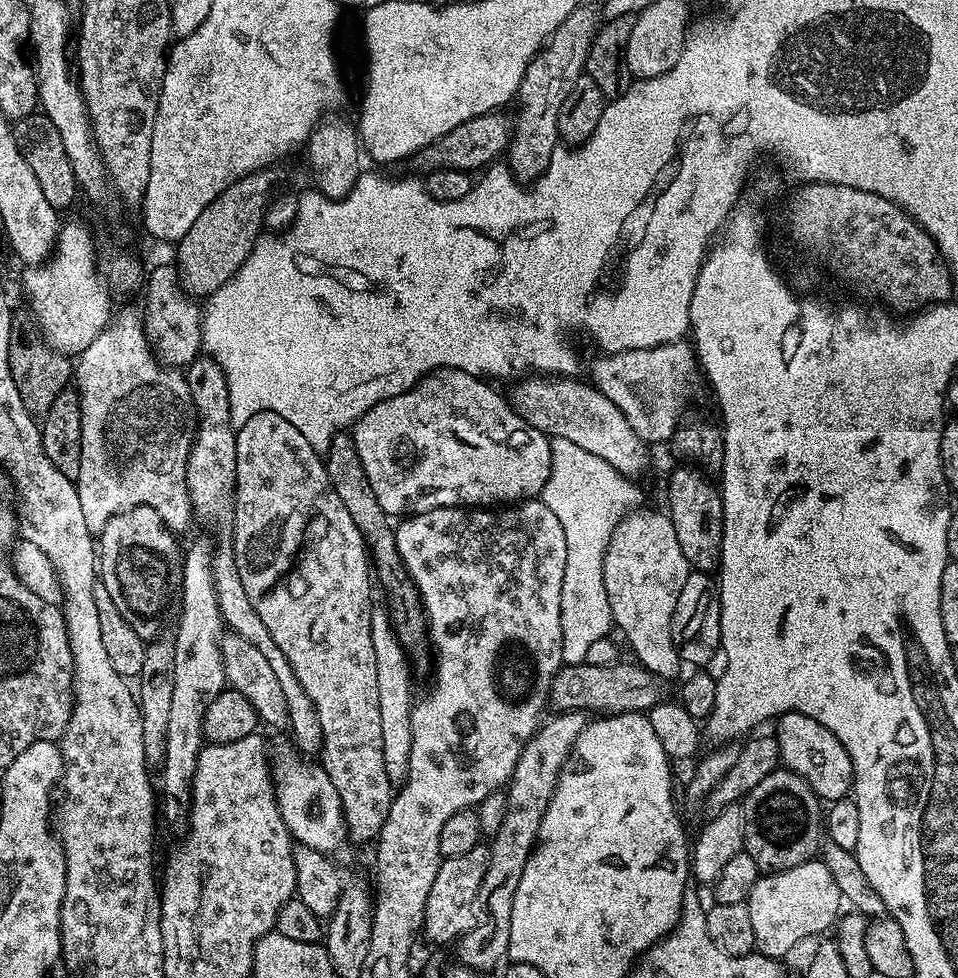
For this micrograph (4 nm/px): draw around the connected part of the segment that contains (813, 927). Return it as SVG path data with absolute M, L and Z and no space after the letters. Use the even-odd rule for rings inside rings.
M809 862L790 870L761 875L754 889L756 948L766 956L784 958L795 944L824 932L837 923L842 897L838 882L822 862Z

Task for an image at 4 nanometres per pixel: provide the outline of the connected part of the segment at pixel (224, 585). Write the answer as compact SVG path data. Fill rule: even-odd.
M224 542L220 549L218 547L215 549L212 557L212 577L216 583L220 612L224 616L225 625L233 633L246 638L246 642L250 642L250 646L262 650L262 654L266 657L266 662L270 662L270 667L274 670L278 682L282 682L282 694L286 694L288 724L290 729L292 728L293 737L291 736L291 739L296 748L304 754L319 753L324 743L322 742L322 722L318 722L318 710L314 706L314 702L310 702L310 694L306 694L298 674L294 674L294 666L290 666L286 654L282 654L282 650L278 648L278 642L274 642L274 638L270 636L266 622L262 622L262 618L258 616L258 610L254 610L254 606L250 602L250 594L246 594L246 586L242 586L242 578L238 574L236 555L232 553L231 543Z

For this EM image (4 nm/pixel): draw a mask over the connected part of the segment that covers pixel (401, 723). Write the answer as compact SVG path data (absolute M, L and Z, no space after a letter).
M373 607L370 634L374 638L374 658L378 666L378 706L382 710L382 762L391 780L400 782L408 774L410 746L412 745L410 714L414 695L412 696L412 676L408 673L410 658L394 634L392 619L388 617L387 607Z

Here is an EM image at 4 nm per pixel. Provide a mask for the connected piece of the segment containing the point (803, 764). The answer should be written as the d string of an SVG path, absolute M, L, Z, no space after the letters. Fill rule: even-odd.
M783 712L775 721L774 735L780 751L780 764L788 771L801 776L814 790L821 801L831 802L845 799L853 791L854 777L852 759L846 754L846 746L822 726L801 712Z

